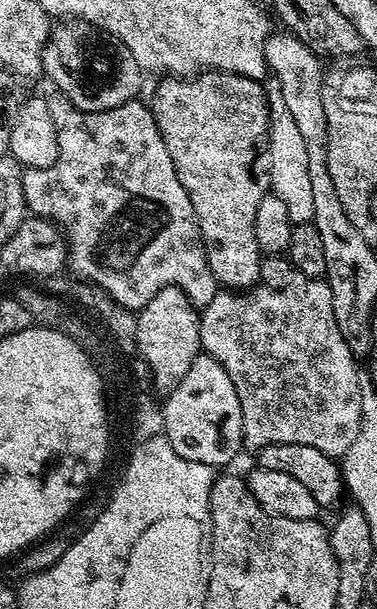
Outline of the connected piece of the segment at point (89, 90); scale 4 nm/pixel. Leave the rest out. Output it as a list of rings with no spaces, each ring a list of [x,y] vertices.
[[[64,20],[60,26],[51,31],[50,41],[44,46],[42,52],[42,64],[44,65],[43,77],[49,78],[53,82],[55,89],[61,94],[65,94],[76,105],[79,110],[86,112],[106,112],[110,108],[118,108],[118,104],[126,104],[137,97],[140,90],[140,77],[142,71],[140,65],[130,56],[130,48],[122,44],[122,40],[109,37],[106,41],[104,31],[91,22],[81,22],[79,20]]]

